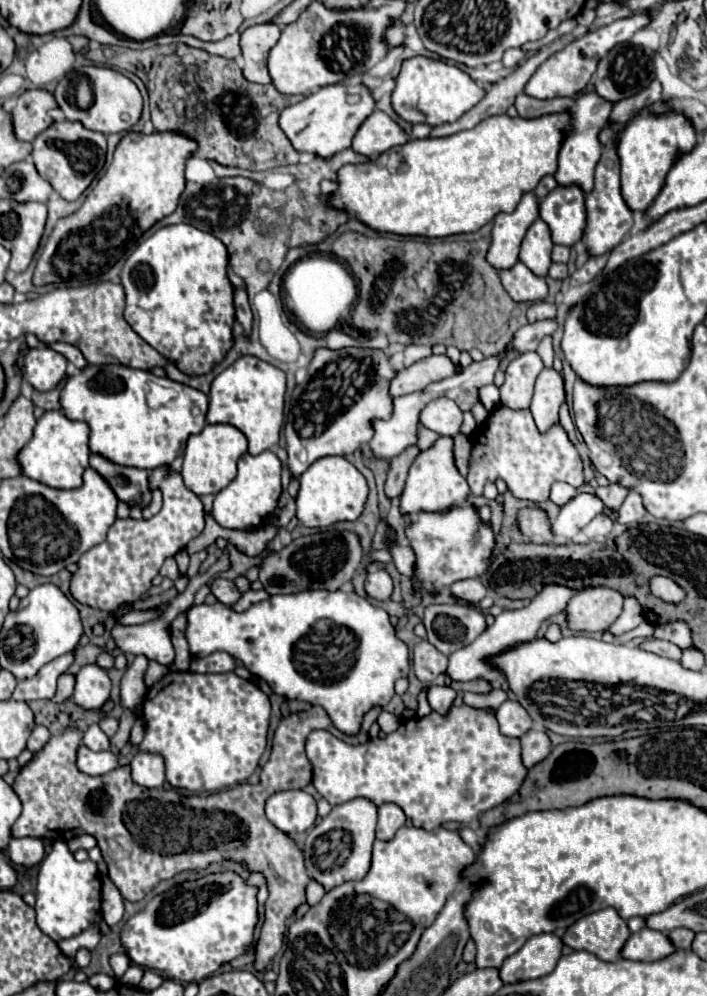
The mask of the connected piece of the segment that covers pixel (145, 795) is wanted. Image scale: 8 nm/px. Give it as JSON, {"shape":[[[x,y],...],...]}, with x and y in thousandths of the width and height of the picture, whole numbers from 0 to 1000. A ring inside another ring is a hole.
{"shape":[[[444,708],[436,714],[413,716],[396,724],[396,728],[388,734],[385,742],[385,760],[379,762],[376,770],[371,772],[371,786],[365,788],[334,788],[331,792],[317,792],[311,796],[300,796],[291,800],[272,798],[260,800],[252,798],[246,792],[204,792],[187,784],[187,774],[181,768],[164,770],[161,774],[141,778],[141,780],[127,780],[110,774],[107,770],[109,753],[115,746],[115,736],[107,732],[93,732],[85,738],[76,738],[59,754],[51,756],[51,760],[28,774],[23,784],[17,786],[20,794],[25,796],[31,804],[31,818],[17,830],[20,840],[59,840],[59,842],[74,842],[74,844],[96,844],[102,840],[130,836],[136,840],[139,850],[144,856],[153,877],[158,887],[167,891],[175,903],[181,905],[198,905],[204,903],[226,885],[235,885],[257,874],[286,874],[300,866],[308,864],[334,864],[342,870],[348,870],[354,877],[371,877],[379,887],[379,905],[376,905],[376,923],[368,933],[368,943],[362,949],[362,963],[359,963],[359,973],[362,975],[376,975],[379,967],[385,961],[396,955],[402,947],[402,937],[405,937],[405,925],[419,917],[419,913],[433,907],[433,889],[438,887],[438,881],[433,879],[430,872],[430,861],[427,854],[421,852],[419,844],[407,840],[405,836],[396,836],[373,818],[373,806],[376,802],[399,792],[427,792],[438,786],[441,774],[438,766],[430,756],[430,744],[438,734],[444,732],[461,732],[472,736],[478,742],[492,744],[495,748],[518,746],[521,744],[521,732],[532,724],[537,710],[526,710],[509,728],[509,734],[504,738],[489,738],[481,732],[475,732],[464,720],[464,716],[453,710]]]}

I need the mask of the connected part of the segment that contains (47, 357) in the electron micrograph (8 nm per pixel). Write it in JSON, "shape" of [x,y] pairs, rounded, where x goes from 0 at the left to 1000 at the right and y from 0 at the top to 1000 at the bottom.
{"shape":[[[71,348],[42,350],[37,360],[37,383],[54,393],[76,391],[93,377],[93,358]]]}

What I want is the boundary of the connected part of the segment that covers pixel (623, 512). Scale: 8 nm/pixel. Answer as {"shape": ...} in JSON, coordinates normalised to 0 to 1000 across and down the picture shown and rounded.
{"shape":[[[897,491],[888,495],[888,499],[883,501],[883,505],[874,511],[874,523],[877,525],[897,525],[905,523],[914,517],[911,511],[911,503],[905,499],[905,495],[900,495]]]}

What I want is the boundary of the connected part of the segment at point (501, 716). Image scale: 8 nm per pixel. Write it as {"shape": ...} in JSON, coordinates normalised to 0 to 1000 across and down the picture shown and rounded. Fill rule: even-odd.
{"shape":[[[730,702],[713,704],[702,714],[702,722],[716,740],[738,740],[752,732],[752,720],[747,720],[747,714]]]}

